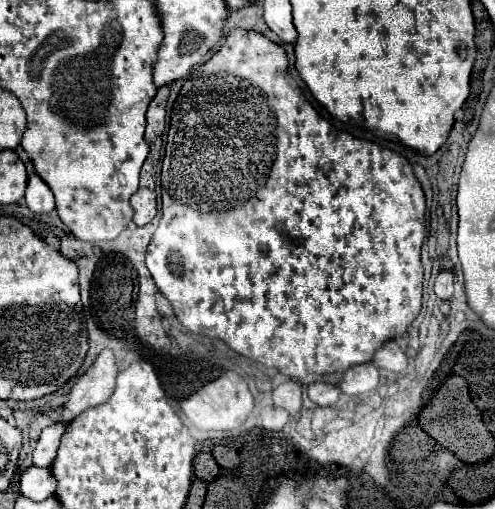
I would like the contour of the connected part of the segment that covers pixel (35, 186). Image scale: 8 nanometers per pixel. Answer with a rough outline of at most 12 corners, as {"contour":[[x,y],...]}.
{"contour":[[29,176],[25,200],[37,214],[55,208],[51,188]]}

